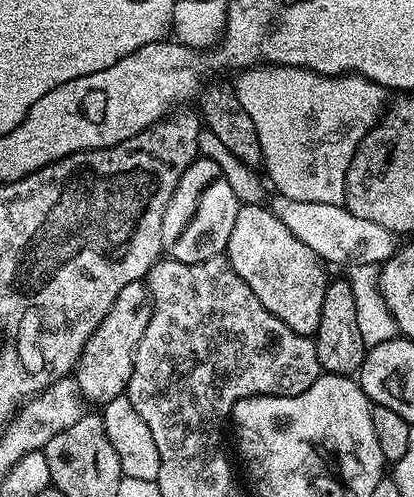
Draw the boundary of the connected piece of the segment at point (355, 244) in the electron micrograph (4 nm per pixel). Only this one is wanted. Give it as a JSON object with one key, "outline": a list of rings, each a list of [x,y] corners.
{"outline":[[[281,198],[280,207],[276,211],[278,221],[302,241],[302,245],[310,245],[314,253],[325,264],[345,263],[348,269],[353,267],[376,267],[383,265],[398,249],[397,236],[382,229],[382,225],[374,225],[374,221],[366,221],[362,217],[354,217],[348,208],[338,203],[311,203],[310,201],[294,201]]]}

